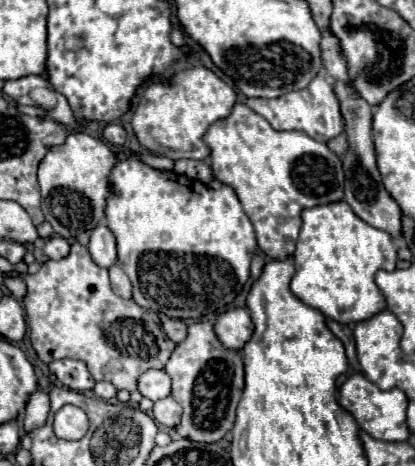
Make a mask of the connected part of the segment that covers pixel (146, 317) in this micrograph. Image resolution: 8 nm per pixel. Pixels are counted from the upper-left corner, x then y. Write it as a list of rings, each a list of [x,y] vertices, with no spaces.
[[[80,242],[72,244],[72,250],[66,258],[48,260],[36,274],[24,272],[20,274],[20,278],[26,284],[26,296],[22,298],[22,302],[28,316],[30,342],[44,364],[60,358],[76,358],[86,362],[96,382],[108,380],[116,386],[116,390],[134,392],[138,376],[148,368],[164,368],[166,360],[176,348],[176,344],[164,334],[156,312],[140,308],[132,298],[120,300],[120,296],[112,292],[108,270],[100,268]]]

